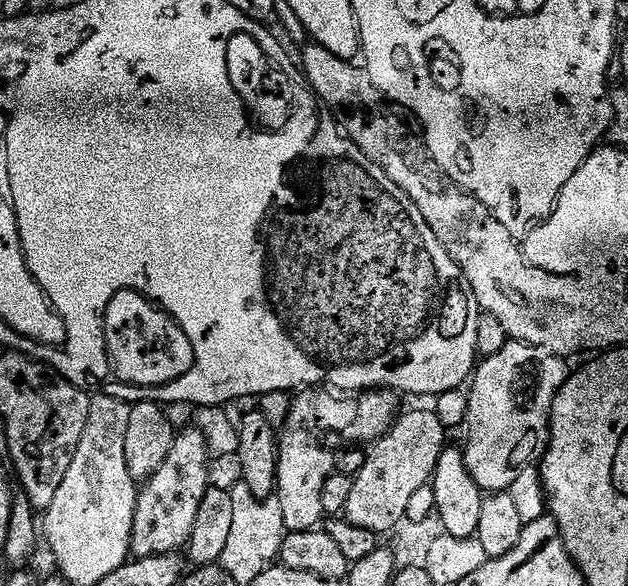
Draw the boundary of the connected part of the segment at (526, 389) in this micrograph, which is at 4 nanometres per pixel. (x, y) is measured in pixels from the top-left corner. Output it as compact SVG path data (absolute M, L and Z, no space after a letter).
M509 342L498 354L479 361L470 380L468 405L464 408L464 424L468 427L468 441L462 444L464 465L470 478L484 494L504 494L519 474L528 468L536 437L544 430L544 416L552 410L552 398L570 375L565 361L559 356L538 350L529 344Z

